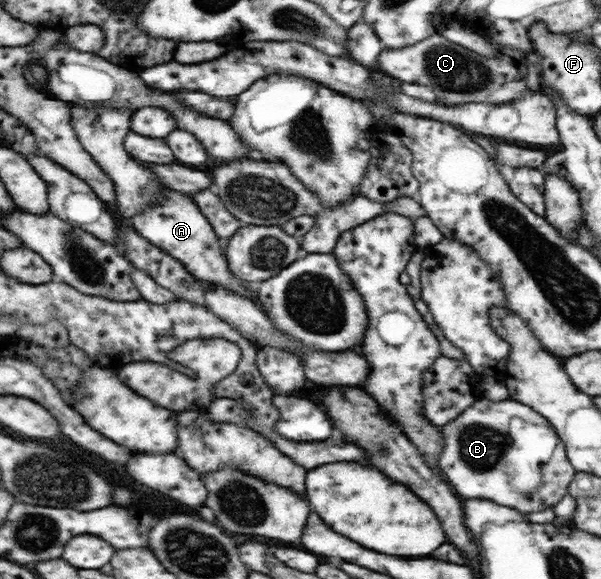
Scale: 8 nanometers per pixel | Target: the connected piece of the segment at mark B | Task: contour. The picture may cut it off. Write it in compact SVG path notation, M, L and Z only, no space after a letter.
M479 396L471 406L459 414L447 425L440 426L444 434L445 453L441 453L441 475L449 477L449 483L463 497L475 499L491 499L499 505L507 505L525 515L536 514L547 508L553 508L568 495L575 468L565 457L563 445L559 445L559 437L555 429L537 410L524 402L507 398L491 401Z

